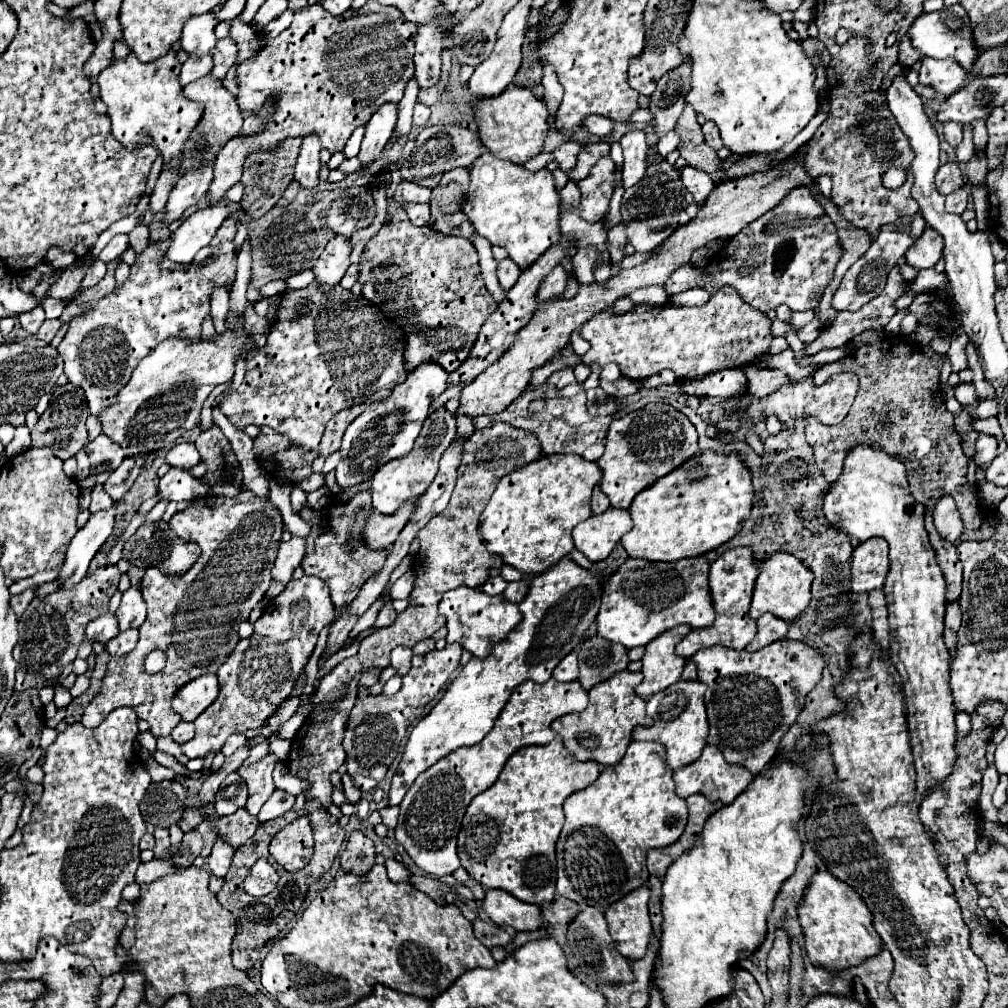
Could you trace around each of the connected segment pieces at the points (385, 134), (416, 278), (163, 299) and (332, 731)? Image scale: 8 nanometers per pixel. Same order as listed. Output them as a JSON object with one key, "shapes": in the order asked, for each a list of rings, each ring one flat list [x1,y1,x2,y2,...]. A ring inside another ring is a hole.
{"shapes":[[[385,102,373,114,373,118,367,122,365,138,361,142,361,152,359,152,359,160,365,166,379,158,383,146,391,138,391,134,395,130,395,124,397,124,397,112,399,112,399,104]],[[387,198,387,204,387,222,373,238,369,238,359,260,359,282,363,286,361,294,377,304,391,320,395,320,405,330,405,356,411,370,425,360,433,360,447,372,453,372,453,368,457,368,457,364,461,364,461,360,469,356,469,348,473,346,481,324,497,308,483,284,477,250,467,238,447,236,429,226,413,226,407,218,405,208,395,198]],[[227,218,217,230,211,246,213,254,201,266,187,266,185,270,161,270,157,260,165,254,169,240,157,246,149,246,137,260,145,264,133,264,131,274,123,286,117,286,109,296,101,298,95,308,75,316,69,322,69,330,59,344,59,354,65,362,65,376,71,384,85,390,89,414,101,416,101,412,117,402,119,390,129,382,137,364,165,338,201,336,201,322,209,314,209,294,215,286,227,286,235,278,235,220]],[[361,672,353,676,353,680,341,688,341,694,329,702,321,702,313,708,313,712,307,716,307,720,303,722,303,726,299,728,299,732,293,738,291,744,291,752,287,758,287,770,291,776,297,776,299,780,307,780,311,786,307,790,303,790,305,800,317,800,323,810,327,810,327,806,331,804,331,794,333,794,333,786,329,776,345,762,345,752,341,748,341,736,345,732,345,724,349,720,349,712,355,704,355,696,357,696,357,684,359,684]]]}

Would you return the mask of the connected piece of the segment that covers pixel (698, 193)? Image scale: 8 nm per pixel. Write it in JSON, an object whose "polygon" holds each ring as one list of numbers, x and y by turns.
{"polygon":[[685,166,683,170,679,170,679,174,681,174,683,186,693,194,693,200,697,204,703,204,705,198,709,196,709,192,715,188,713,180,705,172,701,172,693,166]]}

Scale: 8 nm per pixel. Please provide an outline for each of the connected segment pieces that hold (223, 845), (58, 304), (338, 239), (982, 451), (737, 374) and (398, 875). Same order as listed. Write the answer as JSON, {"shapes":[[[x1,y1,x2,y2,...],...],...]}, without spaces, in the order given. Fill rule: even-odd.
{"shapes":[[[217,836,215,842,213,842,213,848,211,848,211,854,207,858,207,864,209,864,209,870,219,876,219,878,225,878,229,866,231,866,231,858,235,854,235,848,223,838,223,836]],[[45,298,45,302,41,302,41,306,43,306,47,318,59,318,61,312,63,312,63,308,65,308,65,302,53,300,53,298]],[[335,236,317,258,317,282,323,292,329,292,339,284,345,270,349,268,349,252,351,246,347,244,345,236]],[[979,432,977,440,975,440,975,456,973,456,973,460,975,460,977,464,989,466,989,462,991,462,995,456,997,456,997,438]],[[725,370,713,376,707,376,707,380,701,380,697,384,681,384,681,390,689,396,731,398,747,390,747,378,741,370]],[[387,858,385,860,385,868,387,868,387,874,393,882,409,882,411,880,411,870,407,864,403,862,397,862,395,858]]]}

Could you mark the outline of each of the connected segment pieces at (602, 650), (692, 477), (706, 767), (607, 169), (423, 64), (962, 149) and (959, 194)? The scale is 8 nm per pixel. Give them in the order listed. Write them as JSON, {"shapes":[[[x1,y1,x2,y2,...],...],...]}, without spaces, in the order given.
{"shapes":[[[599,636,587,638,579,650,579,682,585,690,609,680,629,664,627,650,621,644,609,644]],[[703,450,633,498,629,508,633,528,621,538,621,544,629,556,653,562,675,562,707,554,741,530,751,514,753,498,751,472,739,452,721,454]],[[705,746,703,754,695,762,691,762,683,768,677,768,673,772,673,780,677,786,679,798,687,798,691,794,703,794,707,800,713,800,715,804,731,804,737,798,737,794,741,794,749,786,753,776,743,766,725,762,725,758,721,756,717,746]],[[607,156,593,166,593,172,585,180,579,180,581,202,577,214,587,222,601,222,609,210,609,200,613,194,613,160]],[[419,24,415,42,415,78,421,88,429,88,439,80,443,50,443,32,437,24]],[[965,130,963,142,961,142,961,146,957,148,957,160,959,160,959,162,963,162,963,164,967,164,967,162,971,160,973,152,975,152,975,146,973,146,973,140,971,140,971,132,969,132,969,130]],[[959,188,945,198,945,210,951,214,963,214,963,210,967,208,967,200,969,200,969,192,965,188]]]}

